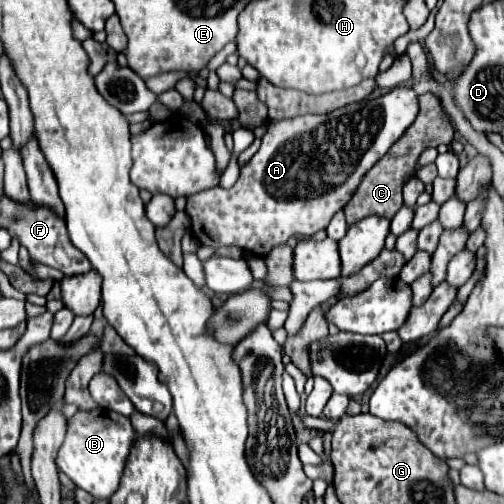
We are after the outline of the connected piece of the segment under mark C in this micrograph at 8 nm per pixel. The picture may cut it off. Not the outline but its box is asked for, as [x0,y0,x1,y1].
[344,93,454,225]

